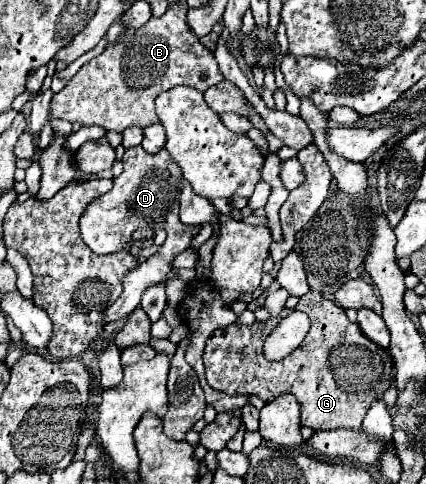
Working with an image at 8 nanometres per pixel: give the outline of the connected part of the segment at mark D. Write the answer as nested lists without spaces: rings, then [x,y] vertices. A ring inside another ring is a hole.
[[[141,146],[127,148],[123,154],[123,166],[125,170],[119,178],[113,180],[113,188],[107,194],[95,198],[91,204],[87,204],[83,216],[79,218],[83,242],[95,254],[113,254],[125,250],[131,234],[139,228],[159,226],[167,232],[167,238],[157,254],[149,256],[143,264],[139,264],[137,268],[125,274],[123,294],[117,298],[117,302],[113,302],[105,310],[107,322],[131,314],[141,304],[141,296],[147,288],[155,284],[163,284],[167,280],[167,274],[173,270],[175,256],[181,254],[185,248],[189,248],[201,230],[201,224],[189,226],[179,220],[179,196],[181,196],[183,176],[181,176],[181,168],[171,160],[167,150],[161,150],[159,154],[147,154]]]

